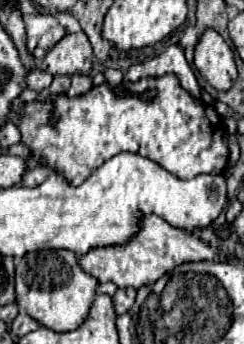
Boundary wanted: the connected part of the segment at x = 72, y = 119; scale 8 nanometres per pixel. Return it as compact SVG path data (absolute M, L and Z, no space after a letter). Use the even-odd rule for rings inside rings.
M172 73L140 79L136 83L122 81L114 89L104 81L78 97L58 95L54 101L22 103L18 129L22 145L28 149L28 157L24 159L26 167L32 169L46 163L74 187L84 183L106 159L122 151L148 157L178 179L192 179L202 173L218 175L224 173L228 165L228 131L224 119L212 105L184 91L178 77ZM148 87L158 91L156 101L148 103L136 99L136 93ZM52 119L56 119L56 123L50 123Z

